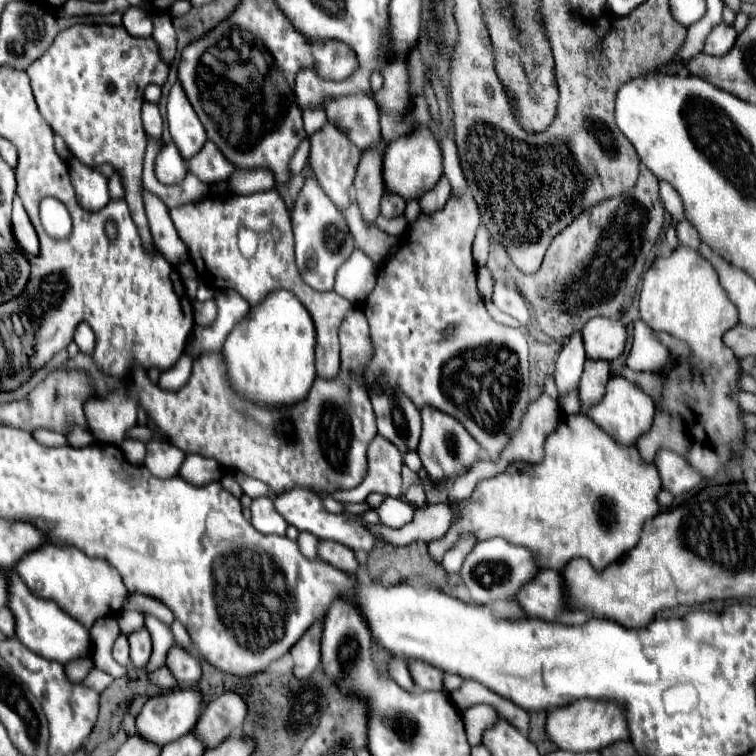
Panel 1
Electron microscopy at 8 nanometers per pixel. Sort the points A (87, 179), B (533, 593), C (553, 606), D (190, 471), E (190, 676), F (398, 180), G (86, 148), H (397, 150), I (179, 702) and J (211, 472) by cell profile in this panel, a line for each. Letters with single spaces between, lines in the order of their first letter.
A
B C
D J
E
F H
G
I

